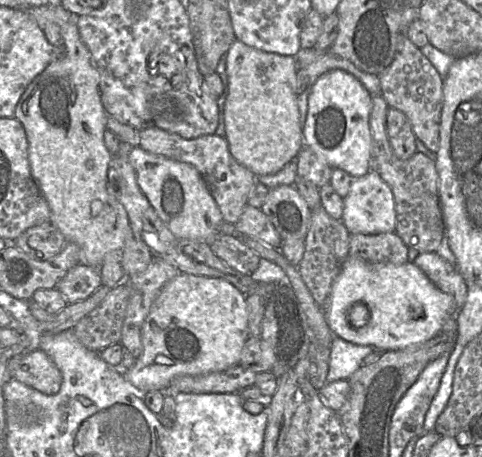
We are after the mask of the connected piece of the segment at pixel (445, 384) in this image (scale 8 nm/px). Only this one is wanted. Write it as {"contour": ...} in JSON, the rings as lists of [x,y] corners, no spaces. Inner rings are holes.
{"contour":[[[455,341],[454,347],[451,350],[446,369],[440,382],[439,389],[425,415],[423,427],[424,431],[427,433],[434,431],[436,421],[449,401],[449,398],[452,394],[455,367],[461,354],[463,353],[465,346],[466,345],[456,344]]]}

